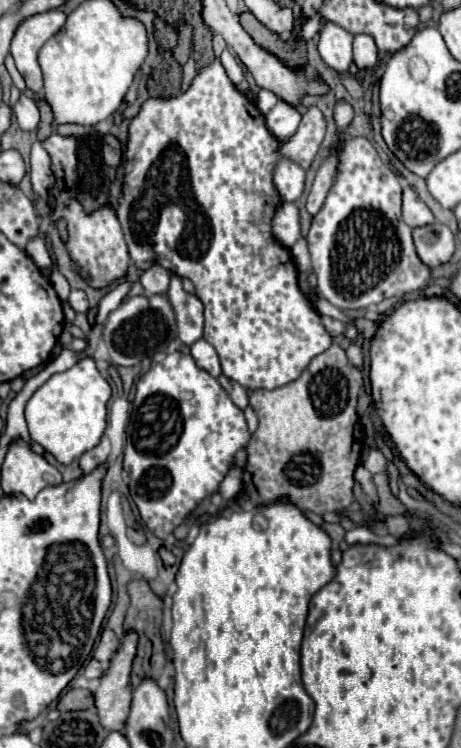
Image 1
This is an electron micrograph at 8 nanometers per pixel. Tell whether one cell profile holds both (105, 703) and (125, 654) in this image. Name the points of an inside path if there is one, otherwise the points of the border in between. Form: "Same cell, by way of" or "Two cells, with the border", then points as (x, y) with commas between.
Same cell, by way of (114, 678)

